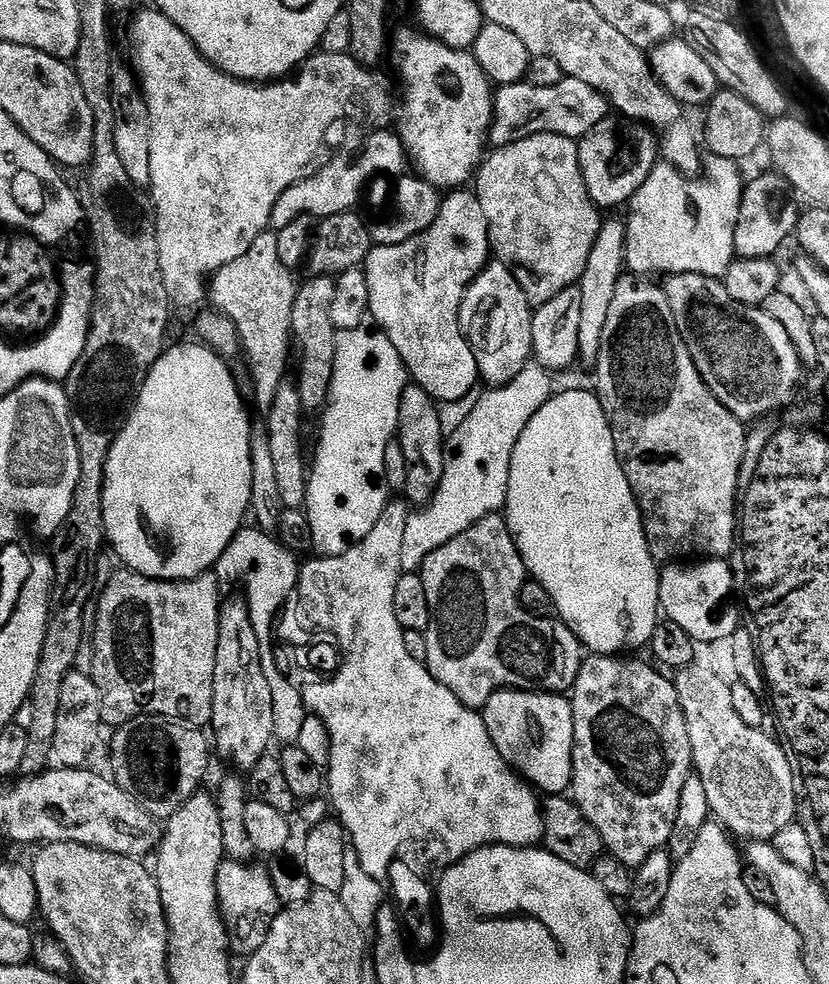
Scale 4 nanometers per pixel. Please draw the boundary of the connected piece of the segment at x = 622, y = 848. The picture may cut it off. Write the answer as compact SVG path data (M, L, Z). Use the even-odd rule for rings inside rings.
M589 655L580 665L580 673L576 679L576 685L570 689L572 713L574 714L574 750L572 751L572 786L571 799L582 810L582 814L598 830L600 837L604 839L605 849L618 858L628 868L633 870L640 868L650 854L654 854L660 848L667 845L674 830L674 822L678 818L678 802L682 798L682 786L686 786L689 776L693 775L692 747L690 746L690 734L684 711L680 708L680 695L676 692L675 683L663 676L663 671L655 672L648 664L640 660L623 660L623 655L597 656Z

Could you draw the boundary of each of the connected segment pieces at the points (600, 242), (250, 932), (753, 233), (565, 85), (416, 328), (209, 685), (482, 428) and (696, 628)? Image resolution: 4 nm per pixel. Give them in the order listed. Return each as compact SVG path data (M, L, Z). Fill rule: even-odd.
M620 217L605 219L600 226L598 238L587 259L586 270L580 276L579 289L582 294L581 325L578 330L580 356L588 364L594 364L600 353L602 330L605 329L611 303L614 302L618 278L623 276L627 255L627 223Z
M225 859L216 879L220 915L224 917L224 925L228 927L230 948L237 957L240 955L242 958L249 958L263 945L272 920L282 911L276 884L272 881L271 874L258 863Z
M779 174L772 176L760 176L757 180L748 180L746 187L740 197L740 209L738 210L738 226L734 230L734 246L736 255L742 260L766 260L775 257L776 251L787 242L795 233L796 222L798 219L798 208L788 201L790 189L788 181Z
M560 78L557 84L506 84L494 92L492 111L494 119L490 129L490 140L496 148L505 148L522 138L534 134L558 134L579 141L594 126L609 119L610 105L594 86L571 78Z
M472 190L449 191L441 199L438 218L434 218L425 232L401 244L380 244L373 247L368 255L366 271L370 286L368 310L371 319L375 327L385 332L390 342L394 342L394 350L398 350L409 377L437 402L466 398L478 386L478 362L474 362L468 337L460 329L460 307L466 290L476 281L476 276L489 260L486 214L482 214L482 202L478 202Z
M119 570L111 573L110 579L107 584L103 585L102 591L104 592L100 596L100 609L95 609L94 620L96 616L96 653L92 656L92 668L90 667L90 675L94 683L98 686L98 694L102 694L102 718L105 725L119 726L130 722L134 718L139 716L167 716L169 720L179 720L181 722L187 722L193 726L208 726L212 723L212 711L214 710L214 666L216 665L216 659L218 658L218 630L220 629L220 610L222 607L222 599L220 600L220 584L212 577L212 574L205 574L202 576L195 576L193 580L152 580L148 576L143 576L137 572L131 570Z
M530 362L508 384L503 384L501 388L489 387L482 392L469 418L447 441L445 475L434 498L427 506L413 511L406 522L406 538L402 542L402 569L405 573L419 573L426 558L430 558L430 554L438 550L438 546L446 546L450 538L458 538L458 534L470 530L470 526L474 526L482 518L499 513L507 505L508 462L514 454L516 440L522 438L522 430L526 430L530 418L534 418L534 414L542 410L544 403L552 399L554 389L551 379L553 377L548 369Z
M704 558L699 562L672 562L665 568L668 569L660 572L660 607L667 619L682 626L682 630L701 645L716 644L736 635L742 622L740 608L732 601L736 580L728 562Z

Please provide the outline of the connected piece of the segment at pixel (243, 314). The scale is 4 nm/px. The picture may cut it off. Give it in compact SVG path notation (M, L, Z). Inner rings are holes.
M262 232L242 254L242 258L234 258L226 266L222 266L210 280L211 307L222 313L230 322L234 322L236 335L240 338L243 359L248 359L248 372L252 375L252 392L256 395L256 404L261 410L271 408L278 390L286 383L284 371L290 368L290 349L292 348L292 311L298 280L295 280L293 269L282 266L282 258L278 258L278 238L276 232Z

